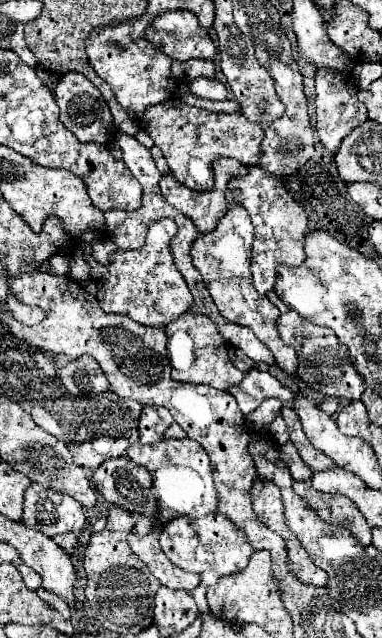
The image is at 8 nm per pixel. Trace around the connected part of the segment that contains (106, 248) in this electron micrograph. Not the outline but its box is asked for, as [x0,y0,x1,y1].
[92,239,117,265]

